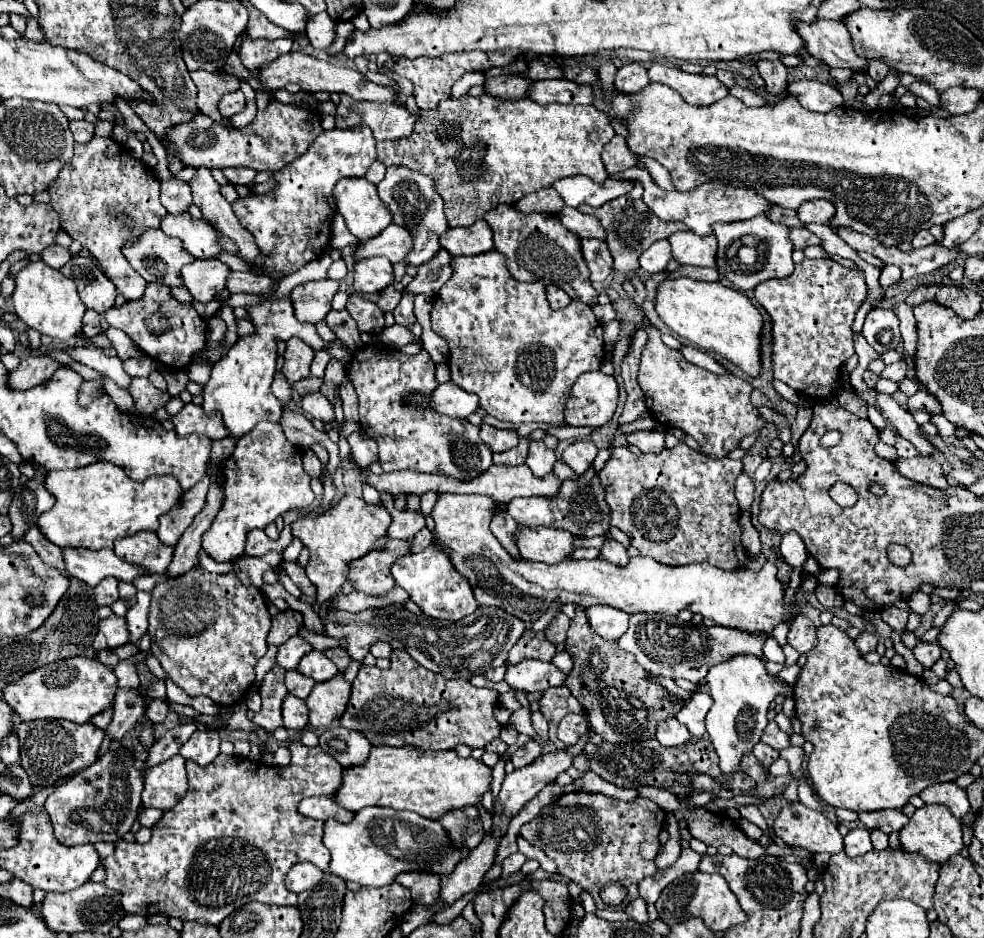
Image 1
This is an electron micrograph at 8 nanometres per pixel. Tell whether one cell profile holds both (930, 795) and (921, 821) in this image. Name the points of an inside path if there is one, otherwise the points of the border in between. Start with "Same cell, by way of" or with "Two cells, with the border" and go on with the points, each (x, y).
Two cells, with the border (926, 805), (937, 804), (947, 806), (950, 809), (950, 812), (953, 812), (953, 815), (958, 820), (961, 821)

